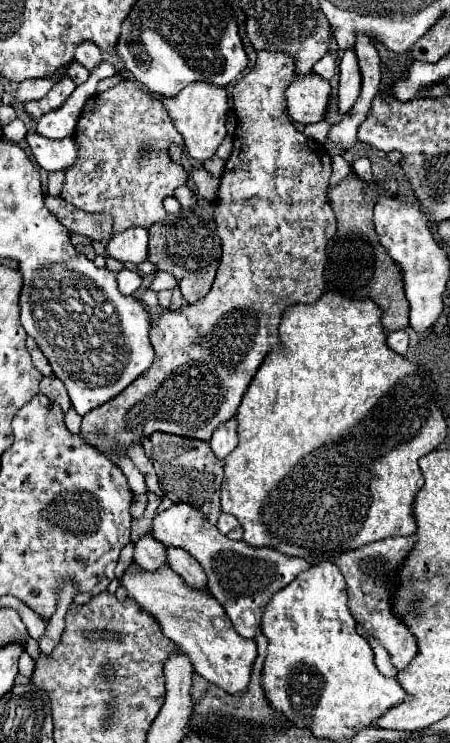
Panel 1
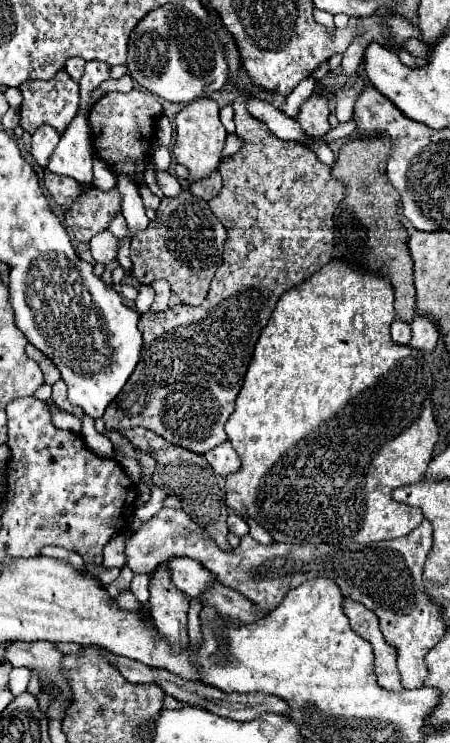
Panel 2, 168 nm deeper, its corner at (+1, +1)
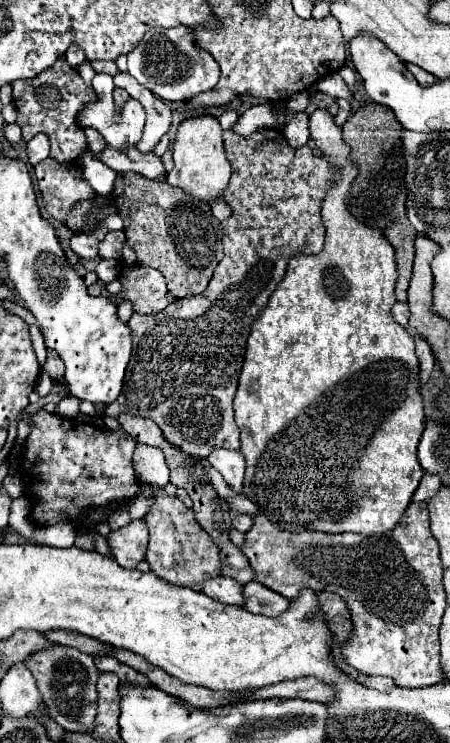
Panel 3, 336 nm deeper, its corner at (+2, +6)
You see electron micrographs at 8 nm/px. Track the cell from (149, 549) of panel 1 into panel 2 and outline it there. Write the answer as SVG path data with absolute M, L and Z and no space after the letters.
M173 556L167 560L167 566L169 566L171 582L181 592L185 592L193 598L199 598L201 592L205 590L205 586L215 580L215 576L211 572L207 572L197 560L191 560L191 558Z

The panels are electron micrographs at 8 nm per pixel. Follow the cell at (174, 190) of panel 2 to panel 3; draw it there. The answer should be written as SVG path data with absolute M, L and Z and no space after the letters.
M106 145L104 151L94 153L94 159L102 161L104 165L108 165L110 169L114 169L118 173L134 171L134 173L146 175L148 179L158 179L158 177L166 175L160 157L154 153L142 153L142 151L138 151L136 145L130 145L124 149Z

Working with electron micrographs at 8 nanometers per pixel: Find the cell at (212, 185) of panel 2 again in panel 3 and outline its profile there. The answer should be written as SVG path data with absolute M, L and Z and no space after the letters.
M218 199L216 203L212 203L210 207L212 207L212 213L214 213L214 215L216 215L220 221L228 219L228 217L230 217L230 213L232 213L230 205L226 205L226 201L222 201L222 199Z

